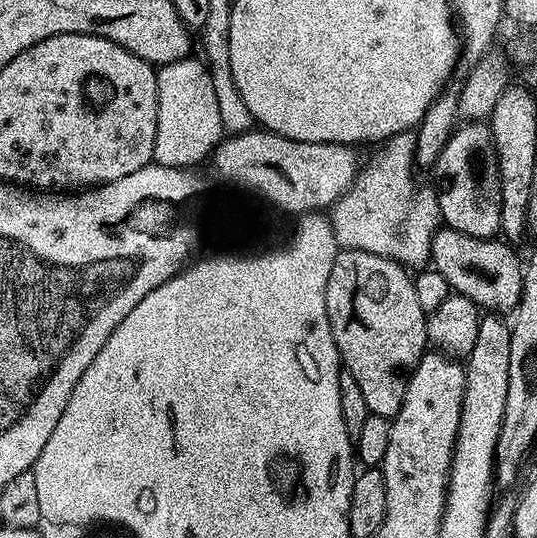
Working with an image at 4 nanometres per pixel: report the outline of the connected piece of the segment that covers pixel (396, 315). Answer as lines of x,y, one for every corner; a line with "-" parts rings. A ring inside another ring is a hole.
352,248
342,249
337,254
333,270
329,274
325,306
342,367
353,374
357,387
365,398
365,406
369,406
373,416
395,416
397,410
401,410
401,402
405,402
405,390
411,372
429,348
428,313
423,312
417,302
412,273
396,260

